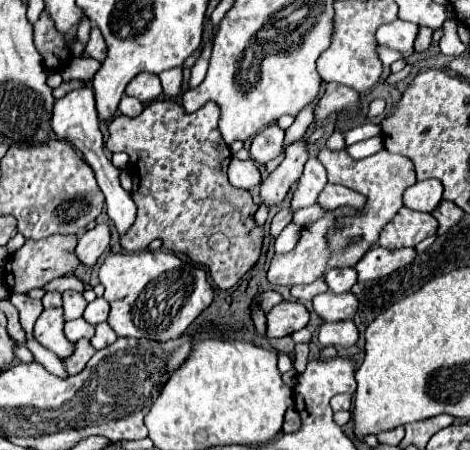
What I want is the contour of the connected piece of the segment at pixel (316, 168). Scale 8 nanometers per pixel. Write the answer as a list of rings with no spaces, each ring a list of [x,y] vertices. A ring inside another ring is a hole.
[[[311,157],[305,163],[303,175],[297,181],[297,189],[293,191],[293,199],[291,199],[291,211],[295,213],[297,209],[309,207],[313,203],[317,203],[317,195],[319,191],[327,185],[327,177],[325,177],[325,167],[317,161],[317,157]]]

